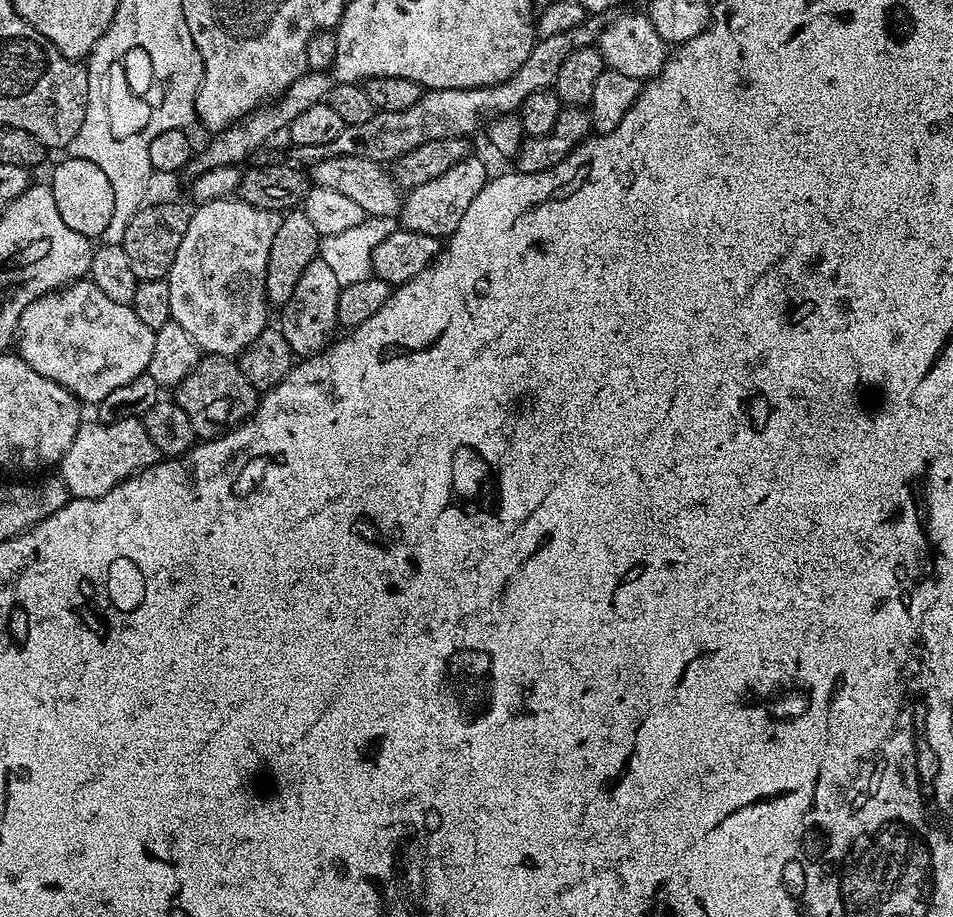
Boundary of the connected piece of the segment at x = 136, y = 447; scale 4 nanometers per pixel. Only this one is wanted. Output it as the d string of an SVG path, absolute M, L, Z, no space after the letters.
M139 419L119 420L113 424L91 423L81 423L74 442L70 442L70 450L66 450L58 465L58 475L68 488L69 497L98 498L161 459Z

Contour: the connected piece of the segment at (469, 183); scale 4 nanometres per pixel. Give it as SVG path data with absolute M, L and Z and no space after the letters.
M469 158L458 162L438 178L430 178L430 182L422 182L422 186L411 189L403 197L399 223L418 234L447 238L454 230L458 230L458 222L462 222L462 214L466 214L470 202L474 202L478 190L482 190L482 186L487 184L489 179L490 172L484 169L482 161Z

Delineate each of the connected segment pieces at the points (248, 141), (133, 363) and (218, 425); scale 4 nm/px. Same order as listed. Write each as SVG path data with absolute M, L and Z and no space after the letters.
M312 72L299 77L291 86L284 91L284 95L265 103L256 111L245 116L238 124L232 125L222 133L213 135L212 141L208 144L208 149L204 152L204 157L200 160L200 168L217 168L218 166L226 166L234 164L243 165L243 160L247 158L251 152L256 152L275 132L283 133L287 129L290 122L294 122L294 118L298 118L298 114L302 110L306 110L306 106L321 103L326 96L326 79L325 73Z
M85 278L74 281L67 288L47 292L22 310L18 355L31 368L38 370L42 378L58 382L58 386L73 392L77 400L95 406L102 402L102 398L106 398L106 394L118 390L118 386L126 386L126 382L147 373L150 354L154 354L155 337L153 328L146 326L146 322L134 314L131 304L113 302L111 298L106 298L106 294L102 294L102 290L98 290L98 286L94 286L92 279Z
M204 354L194 370L190 370L190 374L186 374L186 378L176 385L174 399L182 410L186 410L186 418L190 418L197 437L215 440L252 417L258 403L258 393L250 378L242 374L235 359Z

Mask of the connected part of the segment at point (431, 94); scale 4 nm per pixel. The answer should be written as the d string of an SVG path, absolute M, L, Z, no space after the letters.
M588 18L583 24L574 26L574 30L566 30L566 34L554 34L537 39L530 50L526 62L518 66L518 70L510 78L500 84L492 84L488 88L433 88L421 91L418 102L406 110L381 112L377 110L370 122L361 124L345 124L342 134L334 138L328 146L306 146L299 149L299 163L311 166L322 162L329 156L364 156L367 160L392 162L397 156L406 154L428 140L438 138L472 138L476 128L485 125L497 116L515 113L534 94L543 88L552 88L556 83L556 75L562 62L574 48L587 48L600 35L602 27L599 19Z

